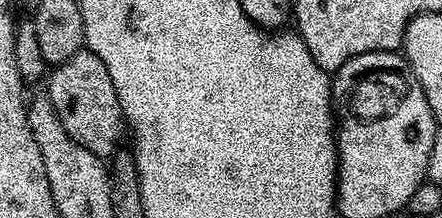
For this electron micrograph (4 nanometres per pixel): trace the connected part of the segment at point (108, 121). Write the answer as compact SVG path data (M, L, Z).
M84 48L64 62L58 63L46 75L46 82L45 96L53 104L61 120L61 128L65 128L65 132L69 132L69 136L73 136L73 140L77 140L81 148L89 148L89 152L104 160L110 159L122 143L119 141L123 134L125 138L125 119L105 64L101 64L93 51Z

